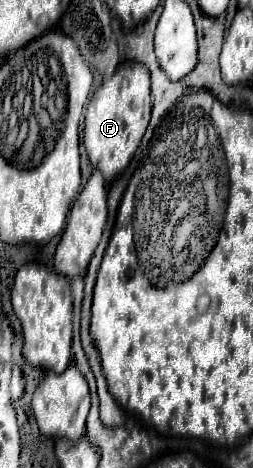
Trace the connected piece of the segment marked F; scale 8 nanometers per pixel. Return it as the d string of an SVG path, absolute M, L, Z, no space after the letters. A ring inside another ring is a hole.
M125 62L115 70L109 80L105 80L97 88L97 92L89 100L83 128L83 144L93 168L97 168L105 176L107 184L113 182L129 166L133 154L141 144L151 114L149 86L151 82L147 68L139 62Z

